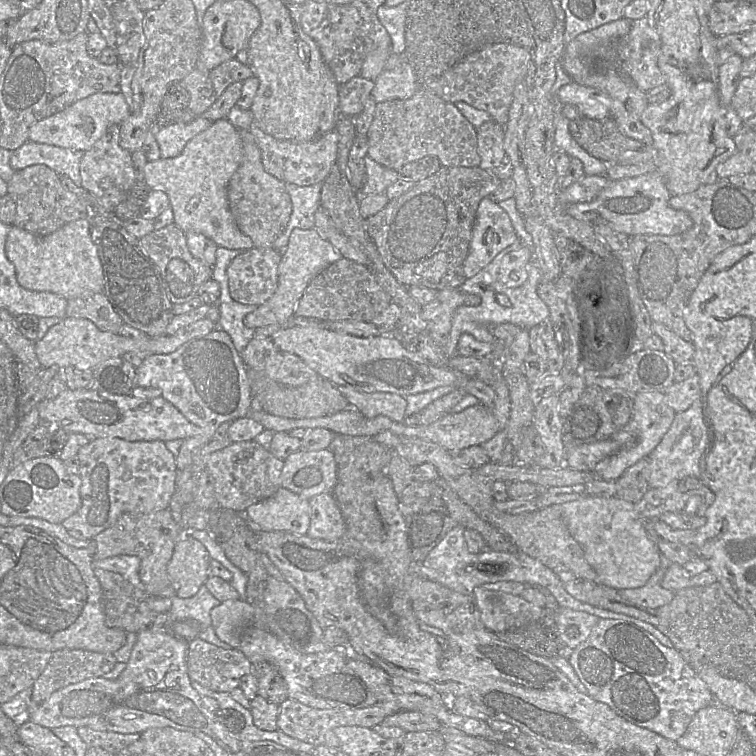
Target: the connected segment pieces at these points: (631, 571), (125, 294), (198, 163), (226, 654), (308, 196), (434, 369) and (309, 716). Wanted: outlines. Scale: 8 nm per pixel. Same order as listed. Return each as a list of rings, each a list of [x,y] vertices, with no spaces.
[[[587,496],[562,503],[561,514],[601,584],[617,591],[640,588],[660,566],[660,551],[648,538],[633,503],[618,497]]]
[[[60,176],[62,185],[75,194],[85,206],[90,234],[97,246],[104,272],[104,293],[124,323],[145,332],[149,337],[166,335],[166,328],[174,317],[173,303],[163,286],[160,270],[142,249],[140,240],[126,229],[126,223],[105,209],[82,186],[76,186],[66,176]]]
[[[220,119],[192,138],[177,157],[147,161],[144,181],[151,190],[161,189],[167,194],[174,223],[184,233],[203,234],[218,247],[249,250],[254,247],[253,241],[238,228],[227,196],[228,183],[242,158],[239,130],[228,119]]]
[[[196,637],[188,644],[187,668],[191,681],[216,692],[230,693],[240,686],[244,675],[252,673],[253,664],[238,648],[223,649]]]
[[[285,183],[292,202],[292,214],[285,231],[273,244],[273,247],[280,250],[282,255],[295,228],[308,230],[315,227],[315,212],[321,206],[322,186],[323,183],[310,186]]]
[[[315,321],[309,323],[309,325],[283,328],[272,335],[271,339],[280,350],[299,356],[319,376],[329,380],[336,386],[343,386],[365,393],[389,392],[403,397],[441,386],[455,386],[465,388],[467,393],[475,396],[479,403],[485,407],[491,408],[495,399],[495,391],[487,383],[477,378],[467,377],[449,367],[432,365],[415,353],[407,350],[400,341],[391,335],[357,337],[326,329],[321,325],[320,321]]]
[[[288,698],[280,704],[277,719],[278,729],[286,735],[313,746],[325,744],[326,733],[340,726],[361,726],[373,728],[382,723],[385,717],[403,711],[396,702],[378,702],[377,704],[358,709],[332,708],[317,709]]]

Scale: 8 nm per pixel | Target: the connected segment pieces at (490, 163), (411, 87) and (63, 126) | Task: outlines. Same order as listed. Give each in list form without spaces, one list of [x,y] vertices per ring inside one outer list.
[[[491,119],[477,129],[477,152],[480,156],[479,167],[491,170],[499,166],[506,156],[504,150],[505,126]]]
[[[403,62],[392,70],[383,70],[375,80],[372,97],[376,103],[408,99],[415,94],[419,87],[419,80],[414,70],[407,62]]]
[[[96,93],[78,100],[64,110],[34,123],[29,129],[29,141],[87,151],[111,125],[121,125],[131,113],[123,94]]]

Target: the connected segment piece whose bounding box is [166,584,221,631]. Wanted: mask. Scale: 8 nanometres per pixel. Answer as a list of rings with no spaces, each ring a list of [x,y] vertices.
[[[205,584],[190,598],[180,598],[175,595],[171,600],[172,607],[168,612],[169,625],[166,630],[170,630],[171,624],[175,622],[195,620],[200,631],[203,631],[212,624],[210,615],[212,609],[221,603],[211,594]]]

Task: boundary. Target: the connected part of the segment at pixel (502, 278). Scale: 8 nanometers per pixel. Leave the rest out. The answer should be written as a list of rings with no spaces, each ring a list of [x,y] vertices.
[[[521,244],[519,249],[503,257],[499,267],[498,280],[509,288],[523,285],[528,278],[527,267],[531,261],[531,250]]]

